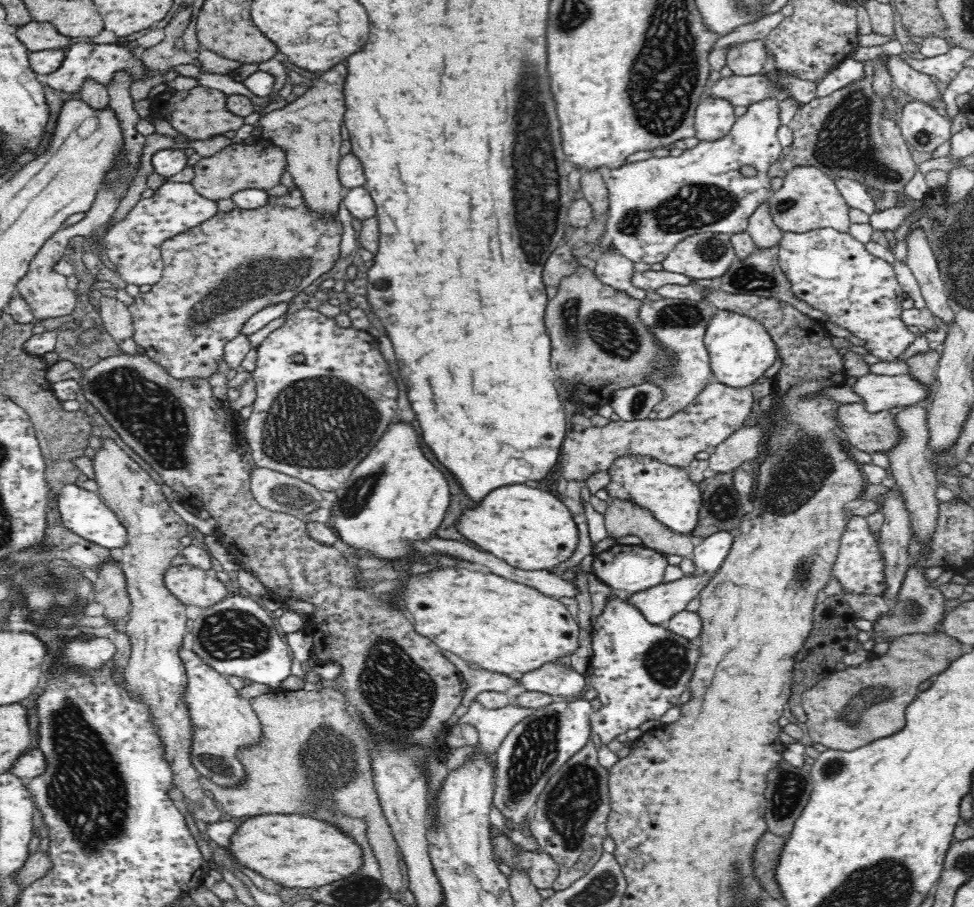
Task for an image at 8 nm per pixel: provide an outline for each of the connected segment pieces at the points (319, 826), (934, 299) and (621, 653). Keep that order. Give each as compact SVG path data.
M266 814L250 818L236 830L230 848L240 864L246 864L286 888L318 888L332 884L358 872L364 864L362 848L354 838L340 832L330 822L303 814Z
M914 228L909 232L906 241L905 262L918 281L927 308L944 324L954 324L954 311L949 304L950 298L925 230Z
M627 595L610 596L606 609L600 616L592 618L592 656L589 660L591 688L598 692L601 702L599 709L591 717L592 732L598 734L607 744L618 734L638 728L648 720L659 720L673 706L679 704L680 695L689 688L694 668L700 656L700 649L690 640L670 632L666 625L656 625L646 621L636 607L628 603Z

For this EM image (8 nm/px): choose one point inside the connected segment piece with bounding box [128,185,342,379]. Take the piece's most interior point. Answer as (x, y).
(217, 274)

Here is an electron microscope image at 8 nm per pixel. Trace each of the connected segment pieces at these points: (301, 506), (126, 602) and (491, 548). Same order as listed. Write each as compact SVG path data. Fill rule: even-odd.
M269 468L252 469L250 484L258 504L272 512L307 519L313 510L325 505L322 492L310 483Z
M118 561L103 563L94 582L95 602L104 607L103 616L122 630L128 622L131 606L126 578Z
M514 484L514 486L500 486L492 490L478 506L466 508L456 524L458 532L468 538L470 542L478 544L482 550L498 556L500 560L506 560L510 566L522 568L528 571L555 571L555 567L566 562L572 557L578 545L578 528L573 516L560 498L548 491L538 488L530 488L526 484Z

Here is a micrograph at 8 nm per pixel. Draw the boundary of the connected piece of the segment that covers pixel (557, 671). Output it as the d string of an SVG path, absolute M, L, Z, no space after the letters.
M568 656L544 663L532 672L517 676L517 680L526 691L556 695L565 700L578 698L585 687L584 676L571 667Z

